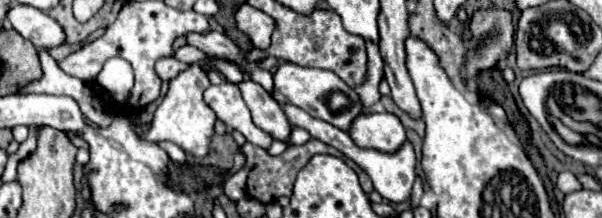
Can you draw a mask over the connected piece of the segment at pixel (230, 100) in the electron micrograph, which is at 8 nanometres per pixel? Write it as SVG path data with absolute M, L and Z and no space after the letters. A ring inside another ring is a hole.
M224 81L222 85L210 85L204 91L204 101L212 107L220 121L224 121L230 129L240 131L248 143L262 149L268 149L272 145L272 137L254 125L250 109L244 105L238 85L230 81Z

